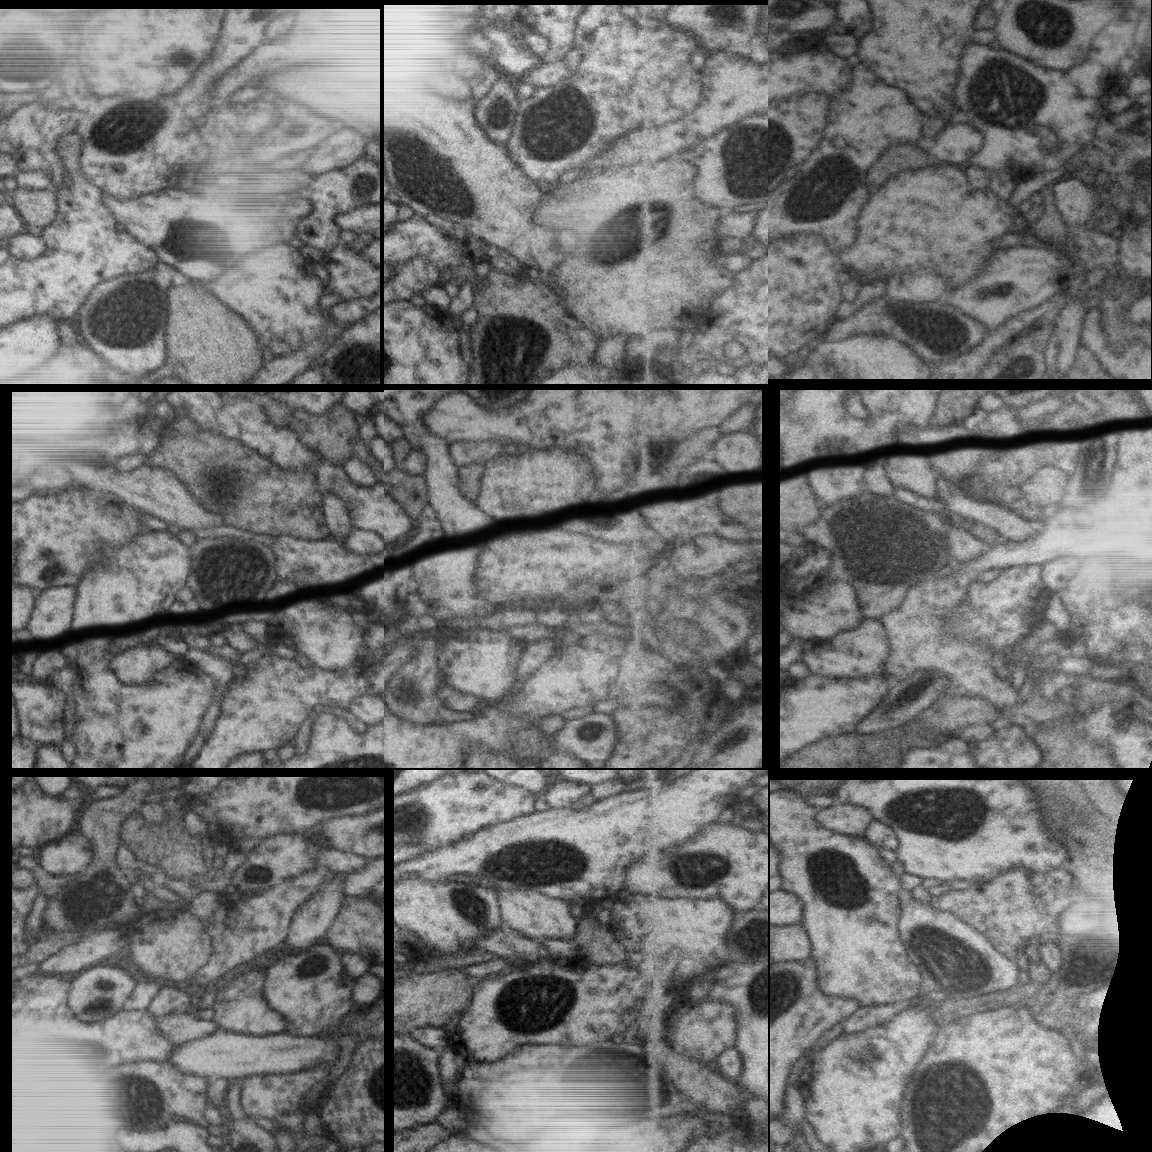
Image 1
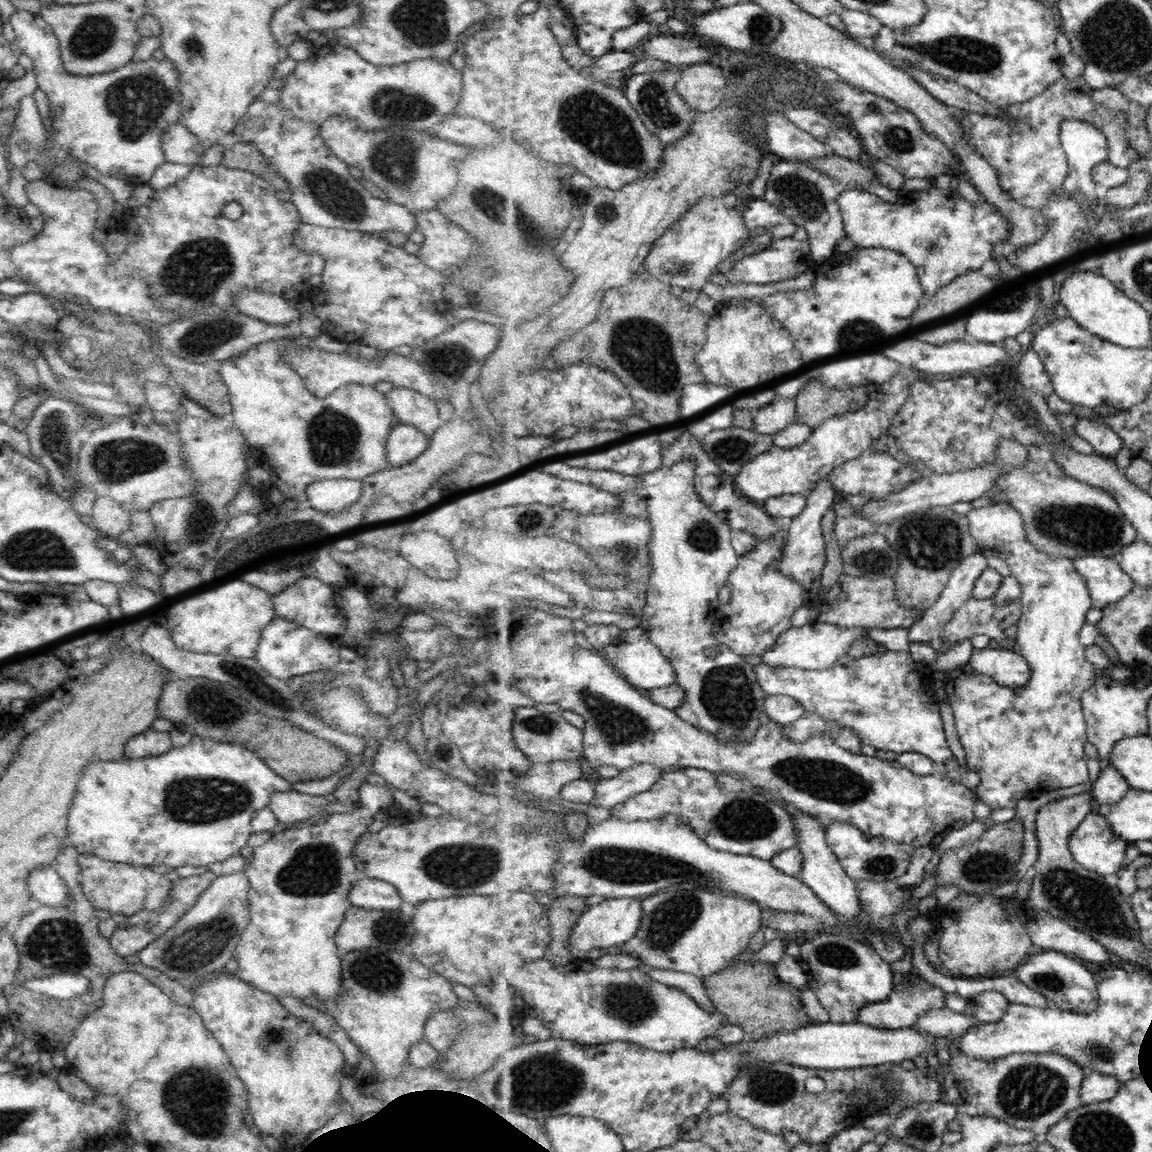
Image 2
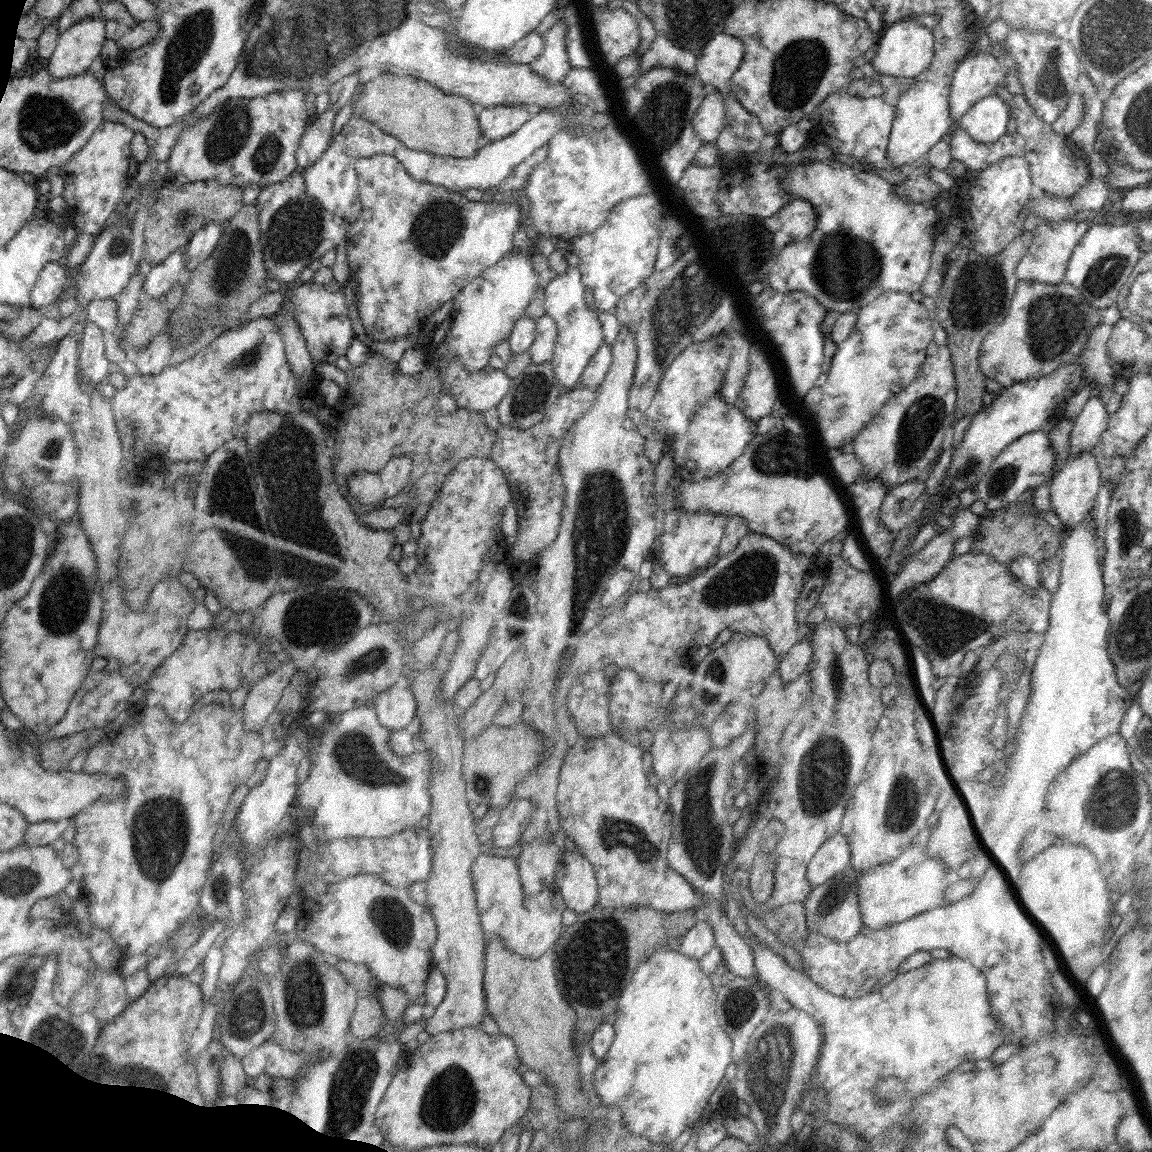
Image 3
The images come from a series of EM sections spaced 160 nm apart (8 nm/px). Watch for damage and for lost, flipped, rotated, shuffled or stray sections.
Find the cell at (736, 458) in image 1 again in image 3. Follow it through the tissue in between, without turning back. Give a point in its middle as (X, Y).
(396, 708)

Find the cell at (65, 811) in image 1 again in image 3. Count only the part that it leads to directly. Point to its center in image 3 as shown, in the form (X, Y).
(988, 118)

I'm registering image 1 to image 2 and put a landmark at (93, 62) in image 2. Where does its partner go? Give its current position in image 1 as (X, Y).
(1058, 57)

